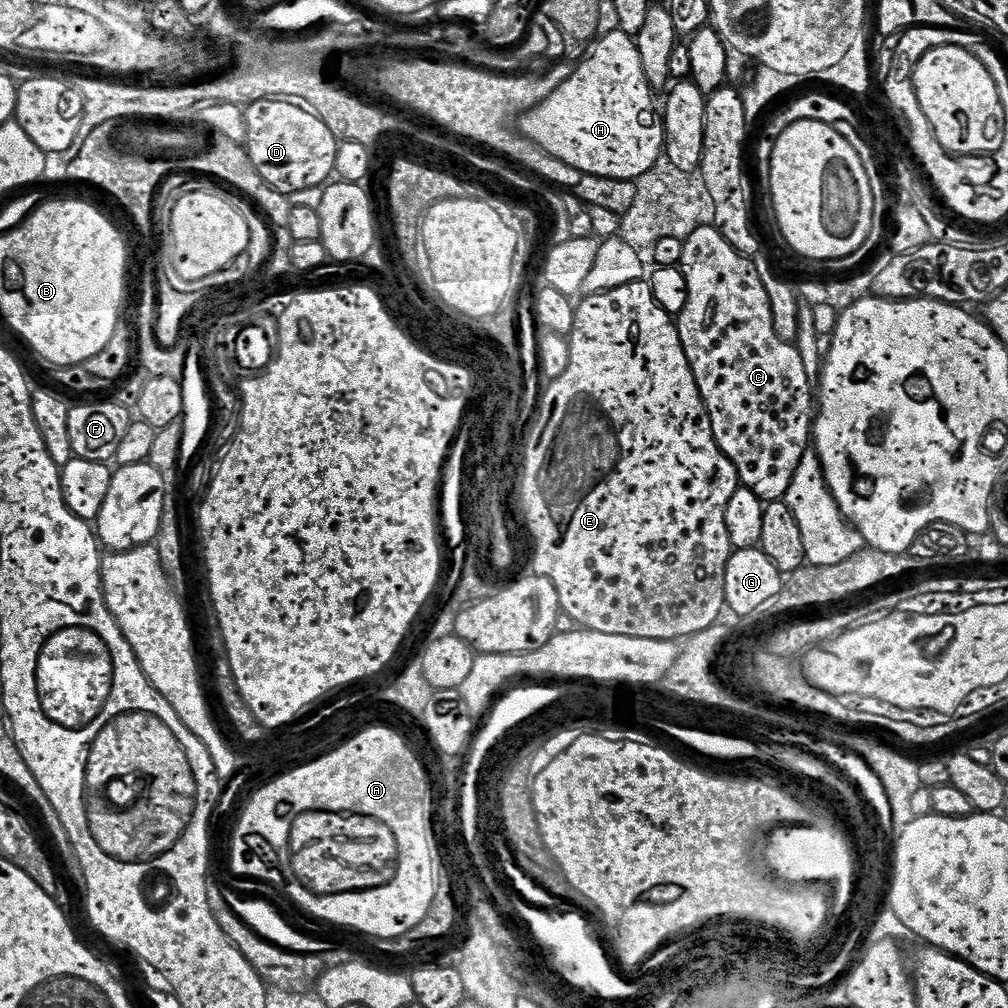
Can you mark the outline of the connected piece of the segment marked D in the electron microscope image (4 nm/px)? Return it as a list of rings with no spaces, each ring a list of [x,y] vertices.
[[[262,99],[248,104],[245,116],[248,153],[258,174],[270,186],[291,195],[300,190],[321,188],[331,181],[335,175],[340,141],[317,115],[295,101]]]

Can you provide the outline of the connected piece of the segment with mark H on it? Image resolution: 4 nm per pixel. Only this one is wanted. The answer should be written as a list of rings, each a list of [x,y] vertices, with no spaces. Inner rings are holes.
[[[619,30],[606,32],[550,98],[519,117],[518,131],[585,176],[637,181],[661,163],[664,121],[658,118],[658,100],[646,82],[635,39]]]

